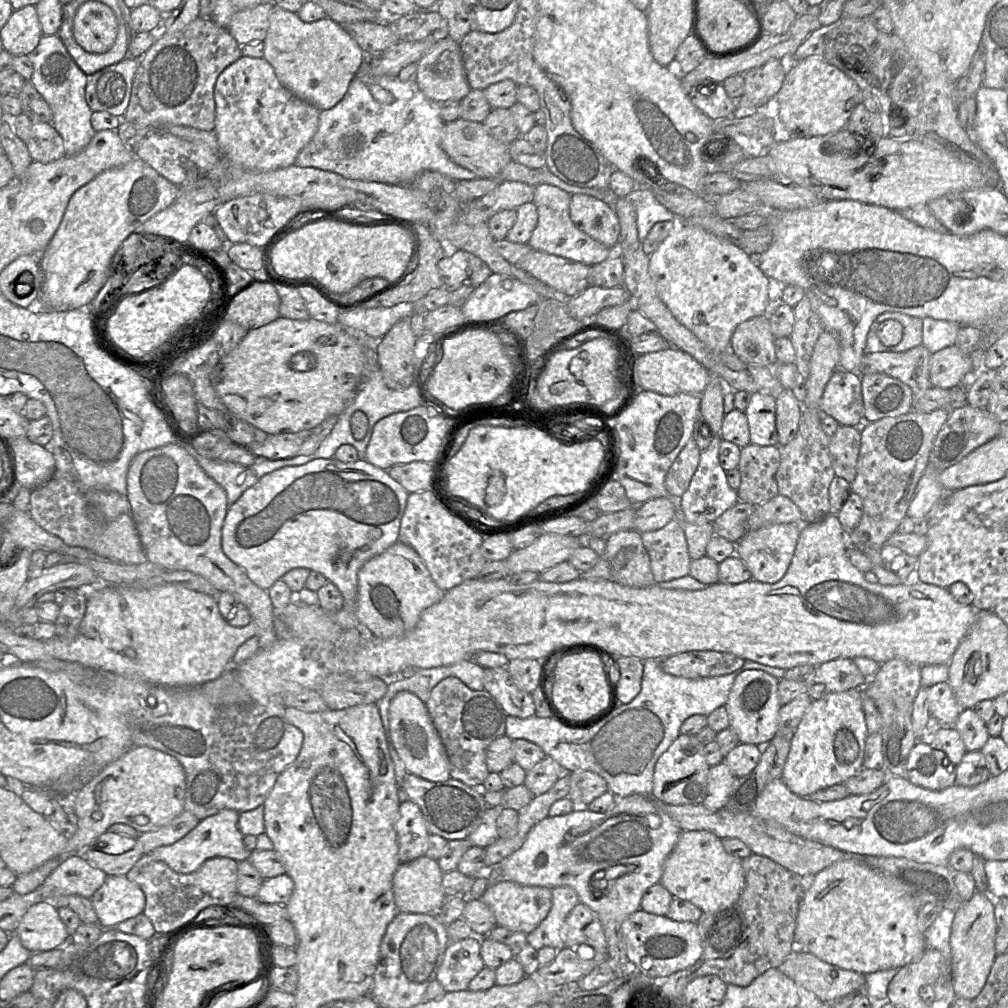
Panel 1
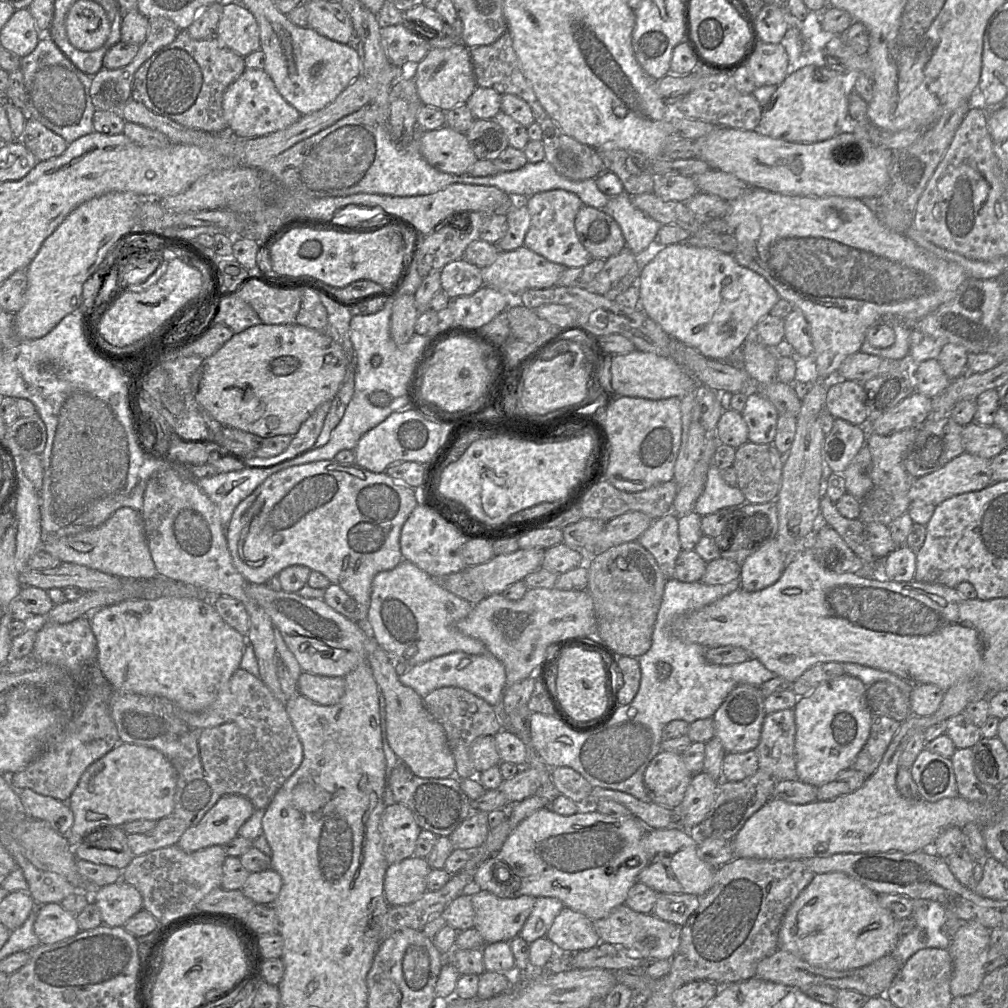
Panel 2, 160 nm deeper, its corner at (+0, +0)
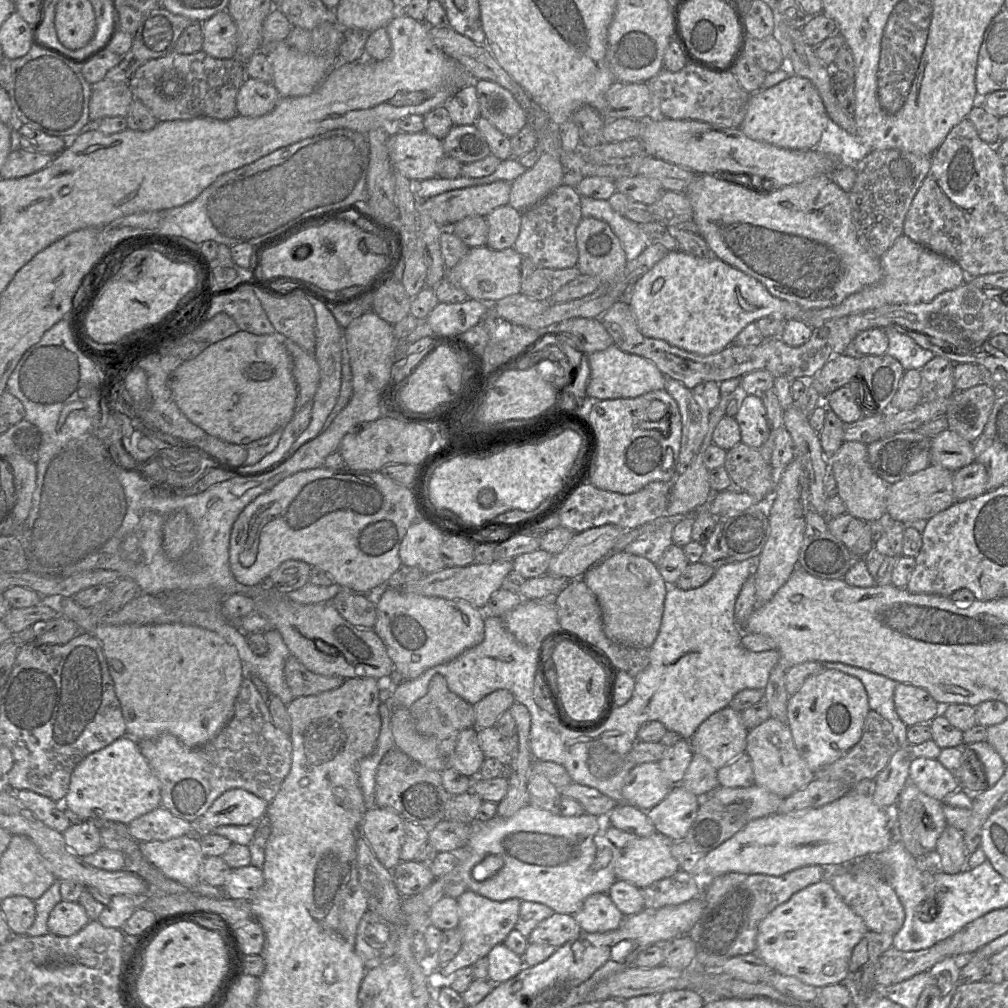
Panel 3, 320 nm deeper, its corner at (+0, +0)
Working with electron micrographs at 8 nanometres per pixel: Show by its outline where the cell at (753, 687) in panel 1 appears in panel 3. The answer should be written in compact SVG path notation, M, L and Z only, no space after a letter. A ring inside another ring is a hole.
M727 706L709 716L688 741L695 754L705 757L718 770L745 753L748 731L743 724L741 712Z

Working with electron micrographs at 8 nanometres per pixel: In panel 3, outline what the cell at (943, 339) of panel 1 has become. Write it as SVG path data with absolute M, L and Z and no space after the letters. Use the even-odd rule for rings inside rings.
M884 328L888 337L887 354L896 358L905 371L918 369L926 365L935 354L918 345L910 336L893 328Z

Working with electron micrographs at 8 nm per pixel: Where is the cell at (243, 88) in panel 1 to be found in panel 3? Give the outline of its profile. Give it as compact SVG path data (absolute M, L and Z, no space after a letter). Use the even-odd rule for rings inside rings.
M247 77L236 97L237 115L260 117L270 113L278 104L280 95L272 83Z

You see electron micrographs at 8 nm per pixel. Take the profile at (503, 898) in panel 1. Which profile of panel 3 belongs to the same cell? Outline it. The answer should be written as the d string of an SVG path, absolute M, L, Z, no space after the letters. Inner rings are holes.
M466 890L457 898L457 903L459 911L457 929L462 936L462 946L452 960L436 969L434 977L437 978L439 983L450 979L457 970L471 966L478 959L486 957L494 946L503 943L518 920L521 900L494 901L471 890Z

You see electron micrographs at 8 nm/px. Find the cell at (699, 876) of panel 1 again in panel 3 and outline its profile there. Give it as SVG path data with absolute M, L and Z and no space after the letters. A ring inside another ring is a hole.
M605 822L594 838L598 848L609 848L617 879L625 880L643 889L655 881L669 877L679 870L677 861L671 855L672 841L655 831L648 837L640 837L621 831Z

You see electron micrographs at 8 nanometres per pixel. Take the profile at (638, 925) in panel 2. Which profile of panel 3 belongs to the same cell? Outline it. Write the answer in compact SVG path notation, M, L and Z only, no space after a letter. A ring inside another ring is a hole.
M594 893L587 897L574 915L581 930L587 933L603 933L617 929L624 919L607 893Z

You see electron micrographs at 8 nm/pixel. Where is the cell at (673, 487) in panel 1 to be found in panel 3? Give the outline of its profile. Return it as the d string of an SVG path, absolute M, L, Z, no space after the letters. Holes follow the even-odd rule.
M666 377L665 390L676 401L681 415L682 436L679 464L683 469L690 465L700 450L708 431L711 411L696 398L692 390L679 381Z

